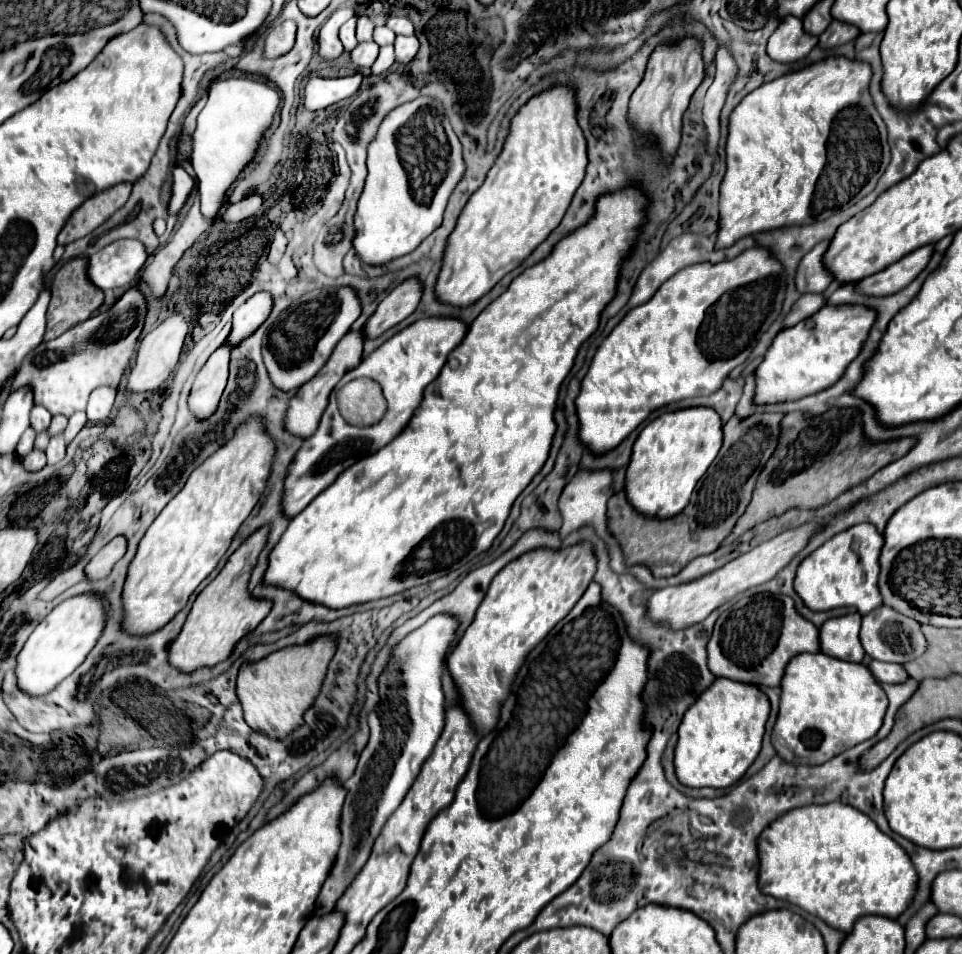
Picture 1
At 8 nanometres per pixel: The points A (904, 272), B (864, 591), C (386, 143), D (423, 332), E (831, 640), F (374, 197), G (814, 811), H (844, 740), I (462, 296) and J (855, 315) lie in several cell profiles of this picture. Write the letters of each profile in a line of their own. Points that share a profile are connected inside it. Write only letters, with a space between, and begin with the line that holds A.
A
B
C F
D
E
G
H
I
J

